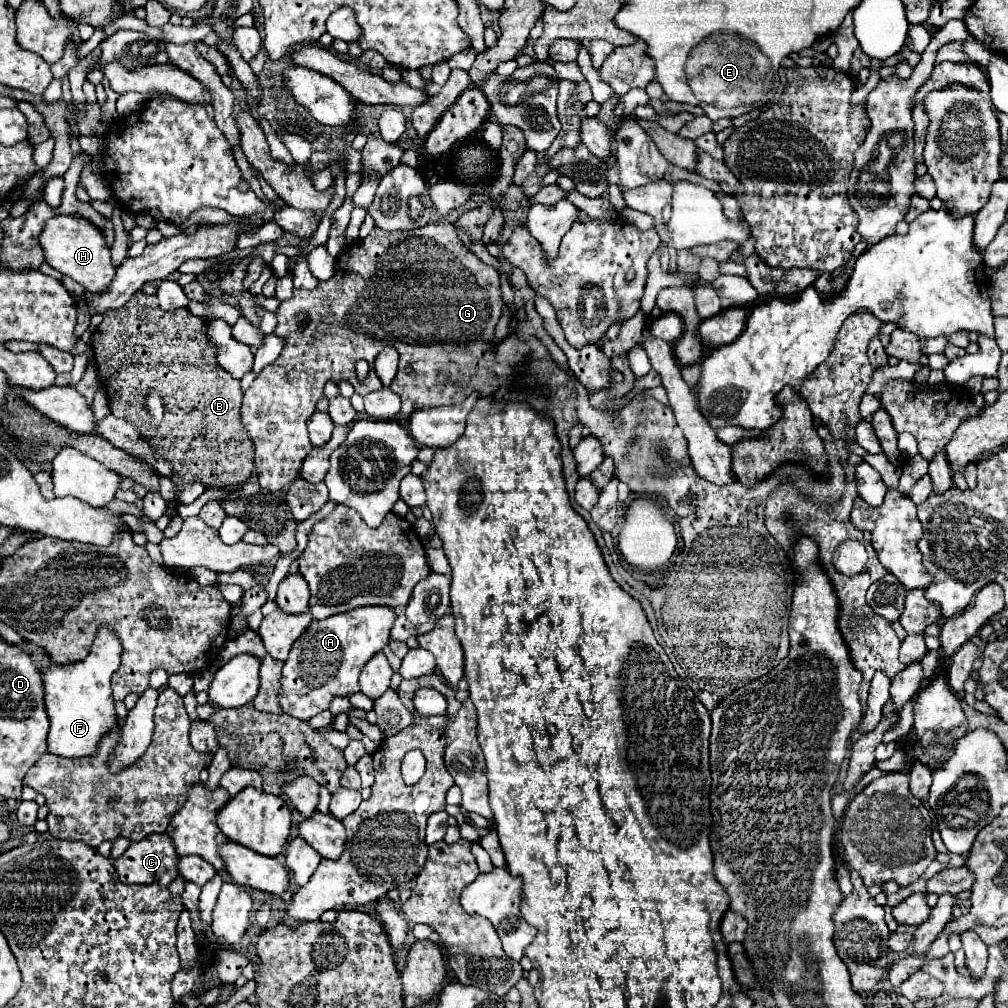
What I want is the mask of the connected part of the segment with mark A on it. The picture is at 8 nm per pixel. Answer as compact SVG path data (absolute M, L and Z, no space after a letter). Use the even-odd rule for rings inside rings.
M362 607L332 615L324 621L314 619L300 639L294 641L282 667L278 689L282 713L308 721L320 711L326 711L334 697L350 697L352 693L358 693L358 675L370 657L388 645L394 621L396 611L388 607Z

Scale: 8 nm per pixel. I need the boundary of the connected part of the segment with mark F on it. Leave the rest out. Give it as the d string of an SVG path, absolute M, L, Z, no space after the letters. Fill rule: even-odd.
M106 625L106 633L96 635L92 651L84 661L68 667L60 667L54 663L44 671L44 701L50 717L48 753L66 759L96 755L100 739L110 733L118 723L110 679L112 673L120 667L120 655L120 639L112 631L112 627Z

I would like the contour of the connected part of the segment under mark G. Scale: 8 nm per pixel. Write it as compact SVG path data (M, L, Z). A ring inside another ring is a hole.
M448 221L428 223L418 231L396 233L374 227L366 239L346 247L338 259L332 279L322 281L312 291L294 289L292 299L282 301L276 313L278 327L274 333L284 337L286 345L280 357L272 365L264 367L244 393L240 417L254 445L254 467L260 487L268 491L280 491L298 477L304 457L312 451L306 419L314 413L314 405L322 397L326 381L346 379L352 383L358 395L382 389L382 381L374 371L374 359L388 345L400 353L398 375L390 383L390 389L400 395L400 399L408 399L416 405L444 407L462 403L472 391L480 391L482 397L488 397L500 389L520 389L522 381L516 379L520 369L514 367L522 359L524 343L518 341L516 335L510 335L498 347L492 343L494 327L502 315L502 307L500 273L468 251L458 239L454 225ZM298 311L310 311L308 323L302 327L298 327L296 321ZM358 359L364 359L370 365L370 373L364 381L356 379L354 363ZM406 365L412 365L412 375L406 375Z

